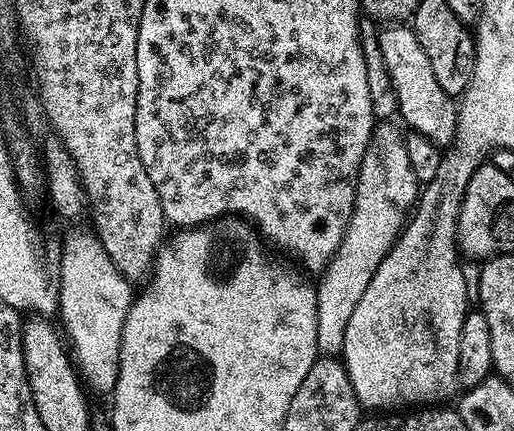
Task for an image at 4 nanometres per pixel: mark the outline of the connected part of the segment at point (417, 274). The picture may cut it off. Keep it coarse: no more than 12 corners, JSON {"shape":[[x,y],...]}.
{"shape":[[454,150],[372,275],[340,357],[363,410],[449,402],[468,306]]}

